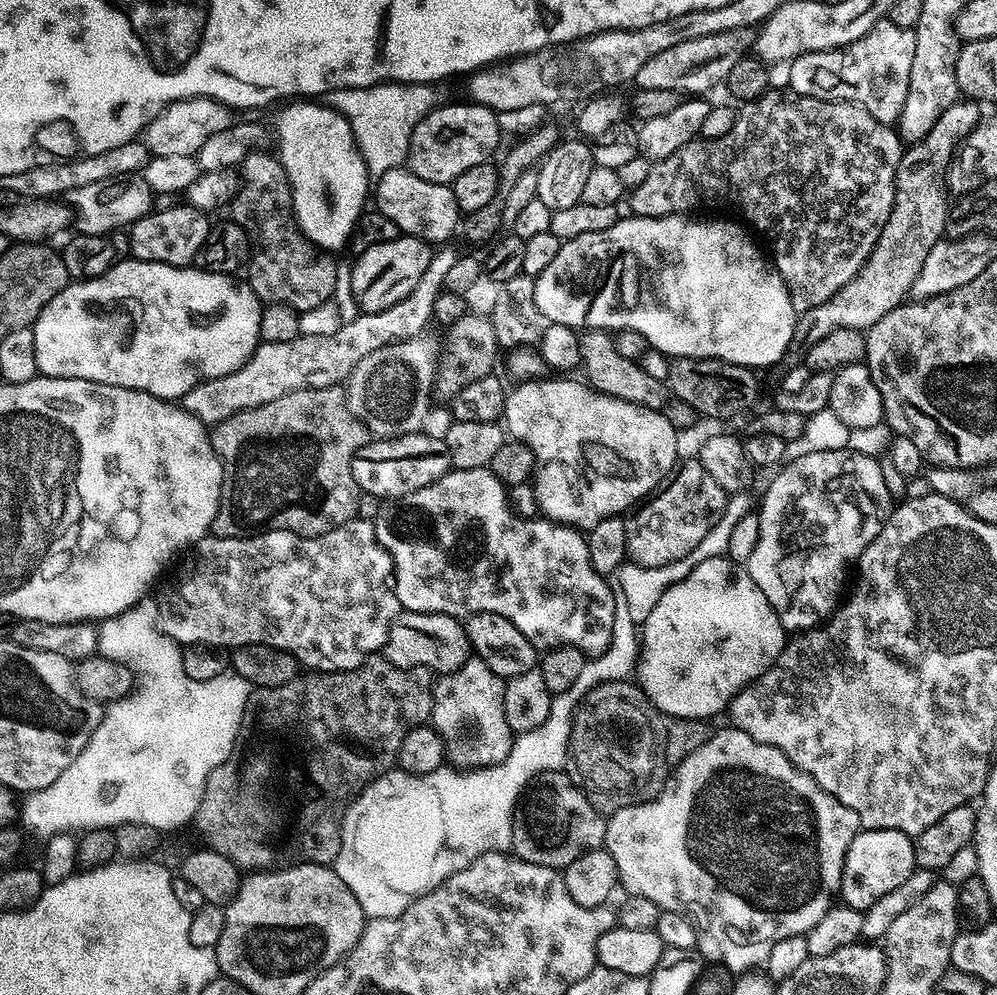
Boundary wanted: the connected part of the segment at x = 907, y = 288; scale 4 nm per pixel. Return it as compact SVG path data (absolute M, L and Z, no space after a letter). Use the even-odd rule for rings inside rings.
M976 102L952 104L938 118L938 122L934 122L934 126L930 126L930 134L926 134L926 138L922 138L917 144L911 145L901 155L900 165L896 171L894 206L886 226L882 226L882 234L878 238L878 242L865 258L864 264L857 270L856 276L850 278L829 300L822 302L822 306L814 306L814 310L803 313L797 319L796 329L792 335L793 345L799 346L801 344L801 349L806 350L810 346L814 346L814 342L826 338L826 334L830 334L830 330L838 330L839 328L870 329L886 314L890 314L890 310L894 310L899 304L905 303L906 297L911 293L914 282L922 270L922 262L926 262L926 254L930 254L930 250L934 250L934 246L945 235L944 227L948 224L948 218L950 219L950 199L948 200L950 192L946 187L948 167L957 155L960 145L968 139L969 134L976 129L977 124L981 123L980 108L981 105Z

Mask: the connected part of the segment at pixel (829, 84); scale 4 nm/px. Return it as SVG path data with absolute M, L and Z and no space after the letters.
M887 18L879 20L875 26L869 30L862 38L858 38L854 42L850 42L845 48L831 48L825 52L807 52L802 54L796 60L791 61L787 65L788 68L788 84L787 87L793 92L809 96L810 98L822 98L823 100L845 100L851 104L861 104L870 114L874 114L874 118L878 118L878 122L889 126L895 125L902 114L902 106L906 106L906 90L910 90L910 66L914 66L914 42L916 41L915 31L911 28L903 28L902 26L894 26L894 22L890 22Z

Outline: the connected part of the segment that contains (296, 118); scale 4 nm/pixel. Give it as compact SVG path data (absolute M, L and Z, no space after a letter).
M292 102L280 116L274 128L274 140L280 143L278 159L284 168L288 185L292 188L292 208L296 224L312 244L333 254L347 245L352 237L356 219L365 211L364 199L370 196L370 177L360 153L356 151L355 140L348 126L348 120L335 109L318 102Z

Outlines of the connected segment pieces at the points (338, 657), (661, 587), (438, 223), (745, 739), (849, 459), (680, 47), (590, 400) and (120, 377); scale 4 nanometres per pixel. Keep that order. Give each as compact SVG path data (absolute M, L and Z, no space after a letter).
M353 518L342 526L330 530L321 536L299 536L286 530L261 532L255 536L218 536L209 534L194 546L196 557L188 568L188 573L180 580L177 588L172 588L158 600L158 623L160 628L181 646L189 644L207 644L210 648L235 650L247 644L265 644L280 650L286 650L300 661L305 669L317 672L341 672L358 667L369 656L379 653L390 634L390 626L396 621L402 609L394 587L394 569L392 556L378 542L376 525L371 519Z
M744 494L729 495L726 510L720 521L714 526L714 530L710 530L710 534L706 534L706 538L702 538L702 542L698 542L698 546L694 546L694 550L690 550L686 558L662 567L643 567L640 564L626 562L619 569L616 575L619 591L615 593L616 609L614 610L614 630L610 646L600 656L584 663L582 675L574 682L574 686L570 686L570 690L553 695L550 714L546 722L542 722L542 726L534 726L534 730L519 733L513 741L510 754L502 763L492 768L464 771L441 766L437 772L421 776L393 770L383 772L377 780L364 787L364 791L356 798L350 809L351 815L344 821L340 833L340 853L334 862L334 867L338 878L346 882L350 894L358 898L358 906L362 906L365 917L401 916L418 897L437 888L443 880L450 878L458 870L473 864L483 852L502 852L513 847L514 815L512 816L512 811L515 810L516 803L518 803L517 808L521 803L520 791L524 787L527 789L533 783L531 780L539 772L556 774L559 773L556 771L564 763L566 765L569 763L572 716L576 713L578 705L583 702L584 695L594 686L605 684L608 680L629 679L637 671L641 642L637 626L643 625L666 589L677 584L682 578L688 577L691 570L702 566L702 562L727 553L730 534L738 518L749 515L750 508L748 508L746 497L747 495Z
M401 166L394 170L386 170L374 184L375 211L386 214L390 222L394 222L406 236L416 236L420 240L448 242L452 231L457 231L462 220L458 202L454 198L451 187L446 184L426 182L426 178L418 178L407 167Z
M725 726L721 732L713 731L708 741L698 750L688 753L688 757L678 765L669 776L664 789L652 800L645 804L635 804L611 813L606 820L608 829L604 843L606 851L614 858L616 869L620 875L618 881L621 889L630 896L650 898L650 902L658 902L658 906L665 912L682 912L689 916L692 925L696 927L696 948L698 952L716 966L723 966L733 974L747 972L757 967L756 960L763 961L774 945L782 942L782 938L802 936L811 930L823 916L833 907L834 897L840 891L842 866L846 858L846 850L850 842L854 842L856 833L861 831L860 819L854 810L842 806L838 798L834 798L826 790L814 782L802 770L798 770L774 746L766 746L750 734L731 726Z
M839 448L838 450L826 450L825 452L811 452L797 460L788 460L787 463L775 473L777 476L769 482L768 489L764 492L764 501L761 502L760 509L758 509L758 515L760 517L758 546L754 546L754 554L750 554L746 567L750 578L758 586L758 590L762 590L762 594L766 594L770 606L778 614L780 625L789 633L796 634L801 630L813 628L831 617L842 600L840 591L844 588L844 575L848 572L847 564L850 563L851 560L852 563L859 561L860 555L866 550L866 546L870 546L870 542L874 542L874 538L878 538L884 521L888 519L890 497L886 490L886 482L882 478L880 460L877 459L877 457L867 456L864 452L852 451L853 450L849 450L848 448Z
M755 27L735 28L686 42L678 42L654 54L654 58L650 58L650 62L646 62L642 70L638 70L634 81L635 87L640 90L646 88L674 90L681 94L708 94L704 92L721 87L738 61L753 51L756 33Z
M572 378L548 379L522 382L508 392L503 415L503 419L508 420L506 432L511 439L530 446L534 454L534 487L540 512L547 519L563 526L575 530L591 530L611 516L627 513L665 483L666 477L678 464L678 433L674 426L670 426L663 411L655 412L607 396L587 383L579 384L576 380L568 380Z
M121 259L113 264L110 270L106 270L101 276L96 276L92 280L78 280L69 283L65 291L54 294L54 298L50 298L50 302L46 302L42 314L38 314L35 324L31 327L34 334L35 357L38 358L39 375L53 376L54 378L78 378L106 386L133 388L149 392L163 400L175 401L177 398L184 397L191 388L198 386L203 380L222 378L241 368L252 357L252 351L256 349L257 344L261 343L260 310L262 302L256 297L254 290L247 282L240 282L240 285L236 285L232 281L235 279L231 275L210 272L200 266L176 268L173 264L163 264L153 260L127 259Z

